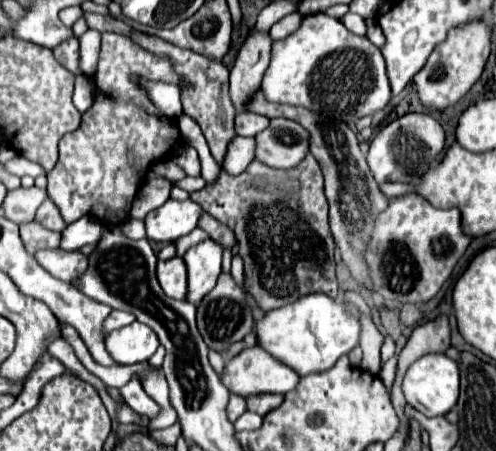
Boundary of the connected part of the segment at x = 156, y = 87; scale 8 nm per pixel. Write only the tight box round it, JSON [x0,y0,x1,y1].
[142,82,182,118]

